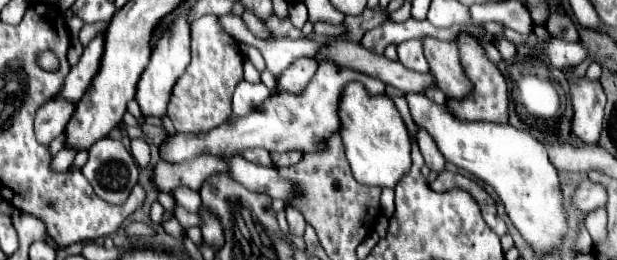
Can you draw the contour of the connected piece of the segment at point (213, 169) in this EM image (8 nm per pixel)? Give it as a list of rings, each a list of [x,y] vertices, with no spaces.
[[[192,159],[190,163],[176,163],[170,165],[166,161],[158,161],[152,169],[152,185],[158,191],[172,193],[176,187],[186,185],[192,191],[200,191],[202,183],[214,175],[226,171],[226,161],[224,159]]]

